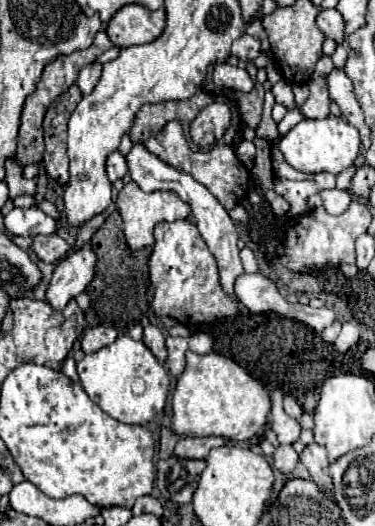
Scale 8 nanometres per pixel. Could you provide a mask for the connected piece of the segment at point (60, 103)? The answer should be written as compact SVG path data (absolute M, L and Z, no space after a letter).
M70 86L48 108L44 118L44 170L50 180L64 186L68 182L68 156L66 156L66 124L82 94L76 86Z

